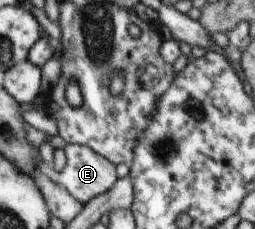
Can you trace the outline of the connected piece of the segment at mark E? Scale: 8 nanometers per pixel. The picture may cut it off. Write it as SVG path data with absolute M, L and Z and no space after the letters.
M66 144L63 149L67 161L62 172L55 171L52 165L41 160L39 149L36 147L34 154L36 157L38 155L38 159L36 159L37 168L50 180L62 184L72 194L72 197L83 206L91 199L106 193L116 183L118 179L118 176L116 176L116 166L108 158L80 144Z

